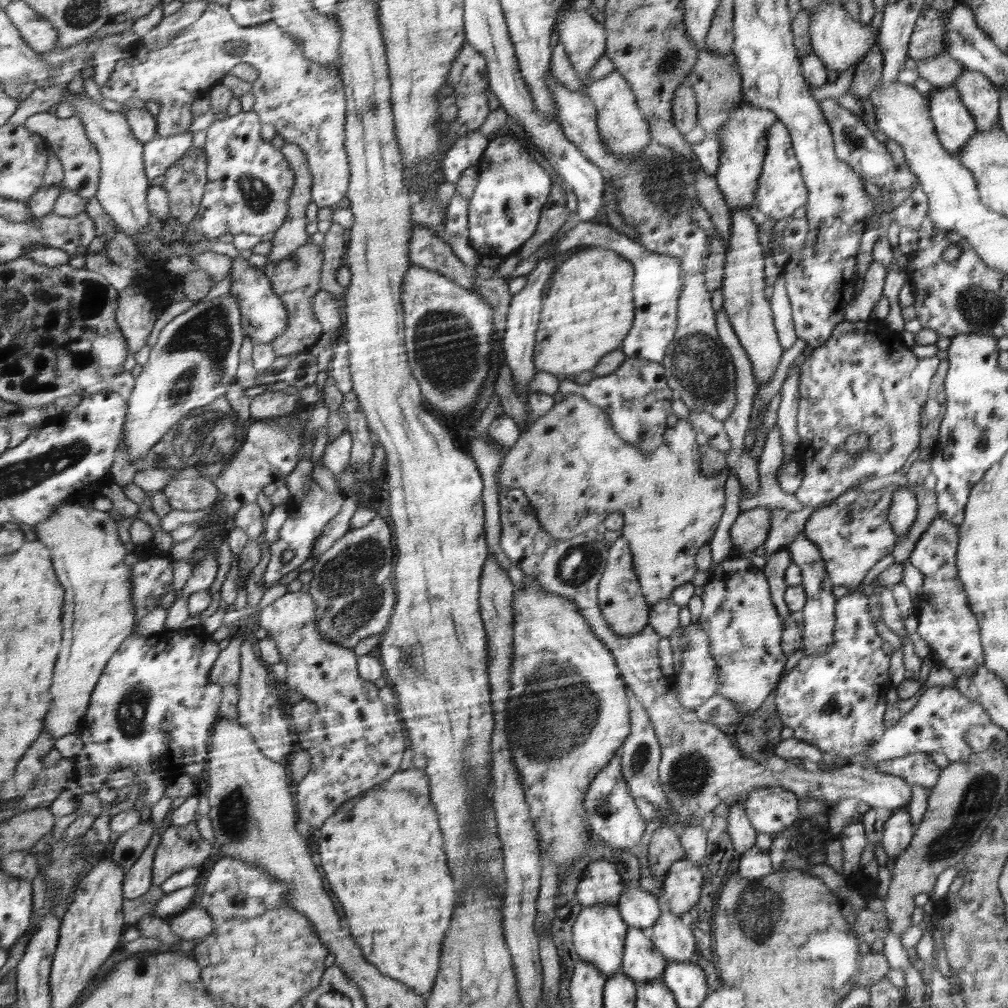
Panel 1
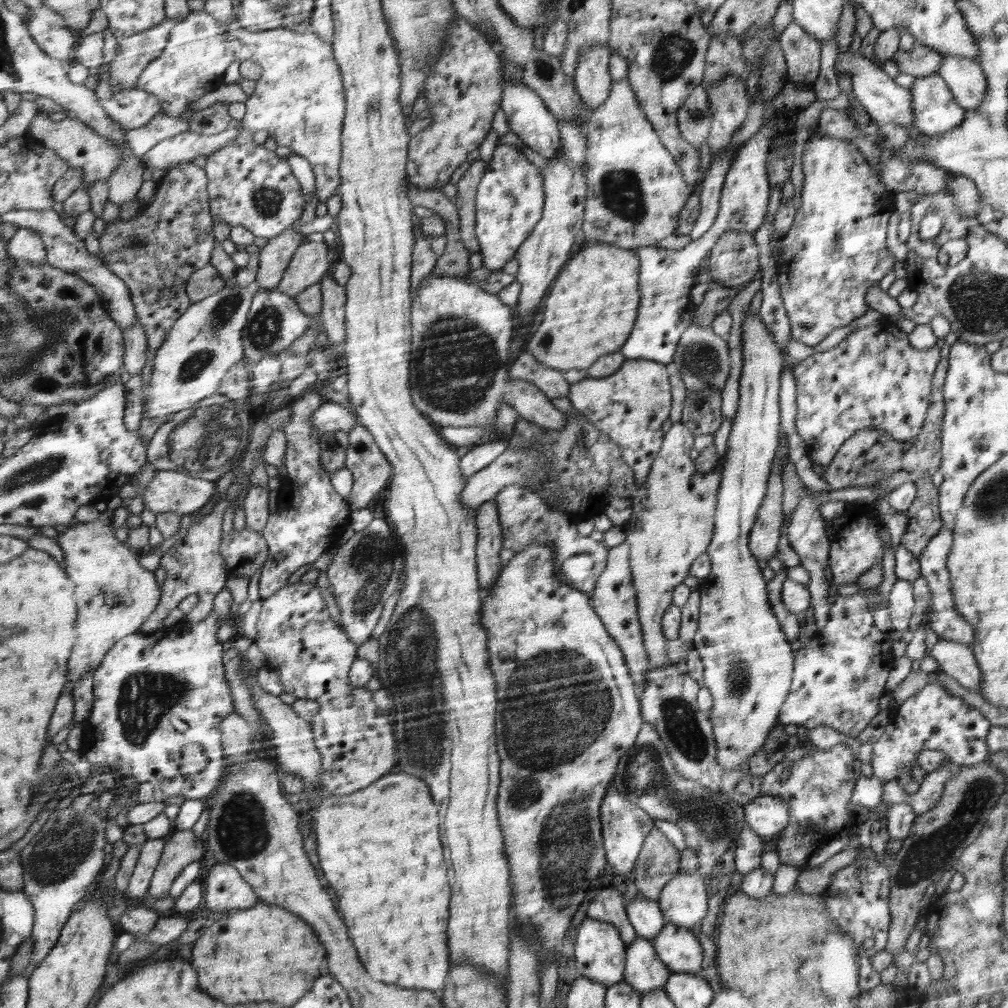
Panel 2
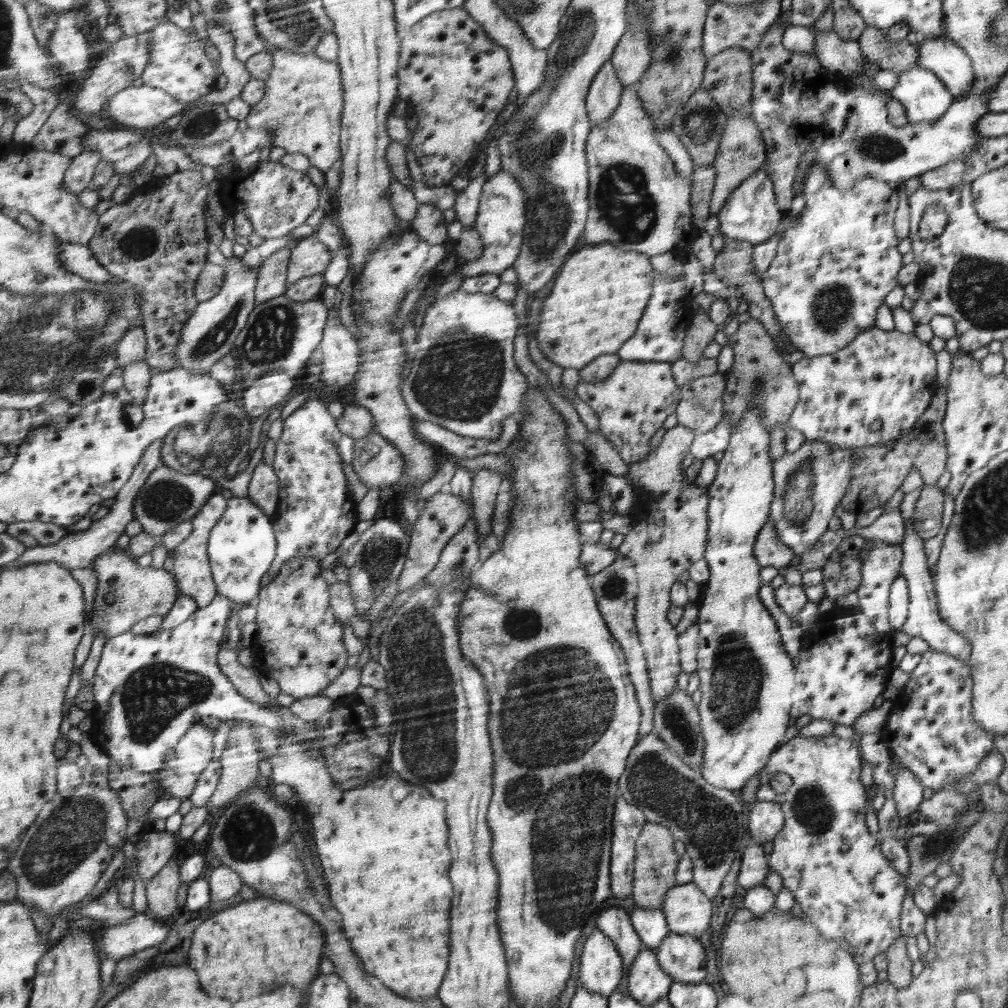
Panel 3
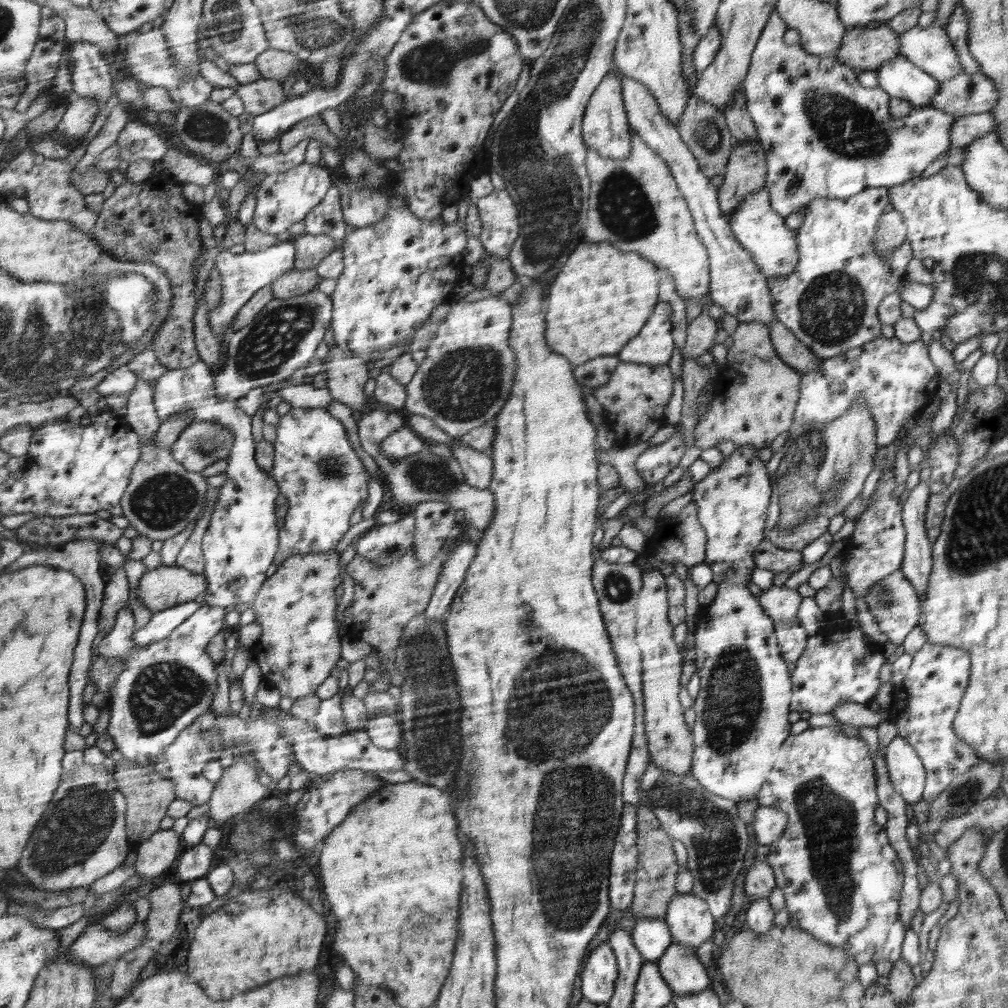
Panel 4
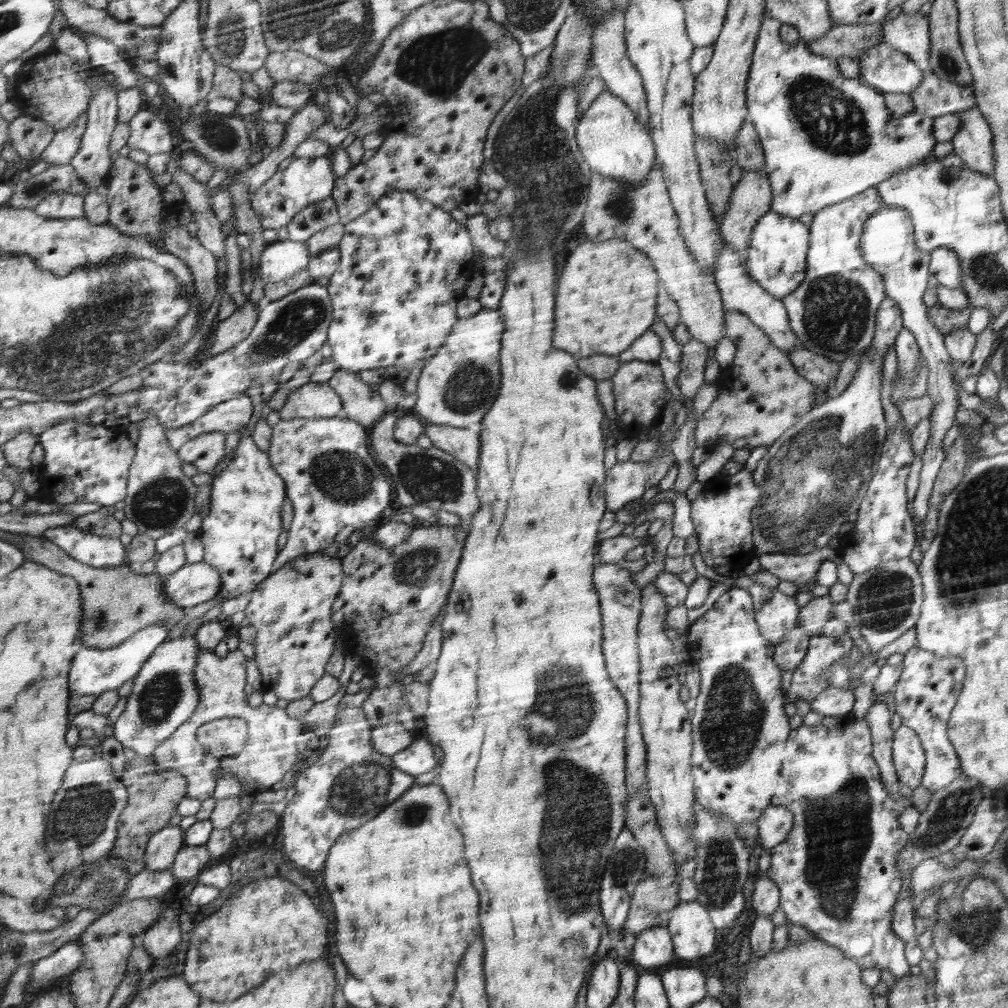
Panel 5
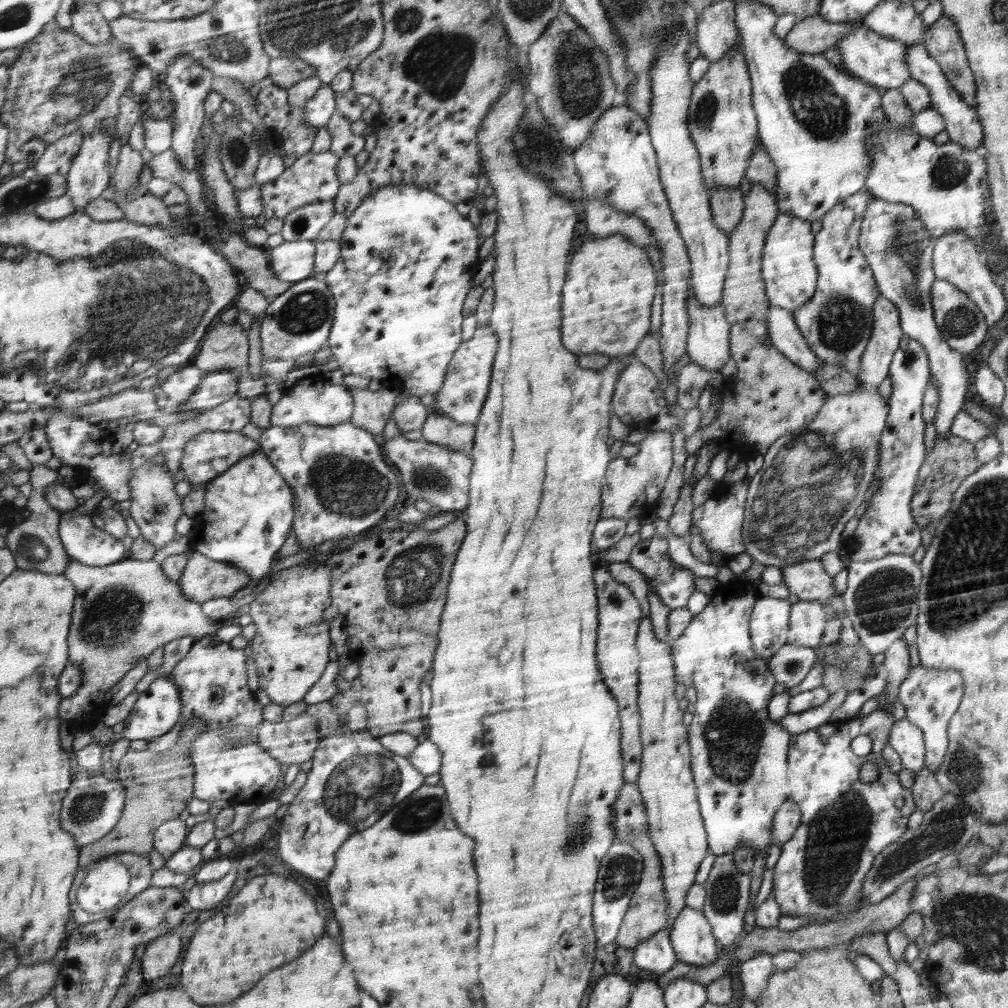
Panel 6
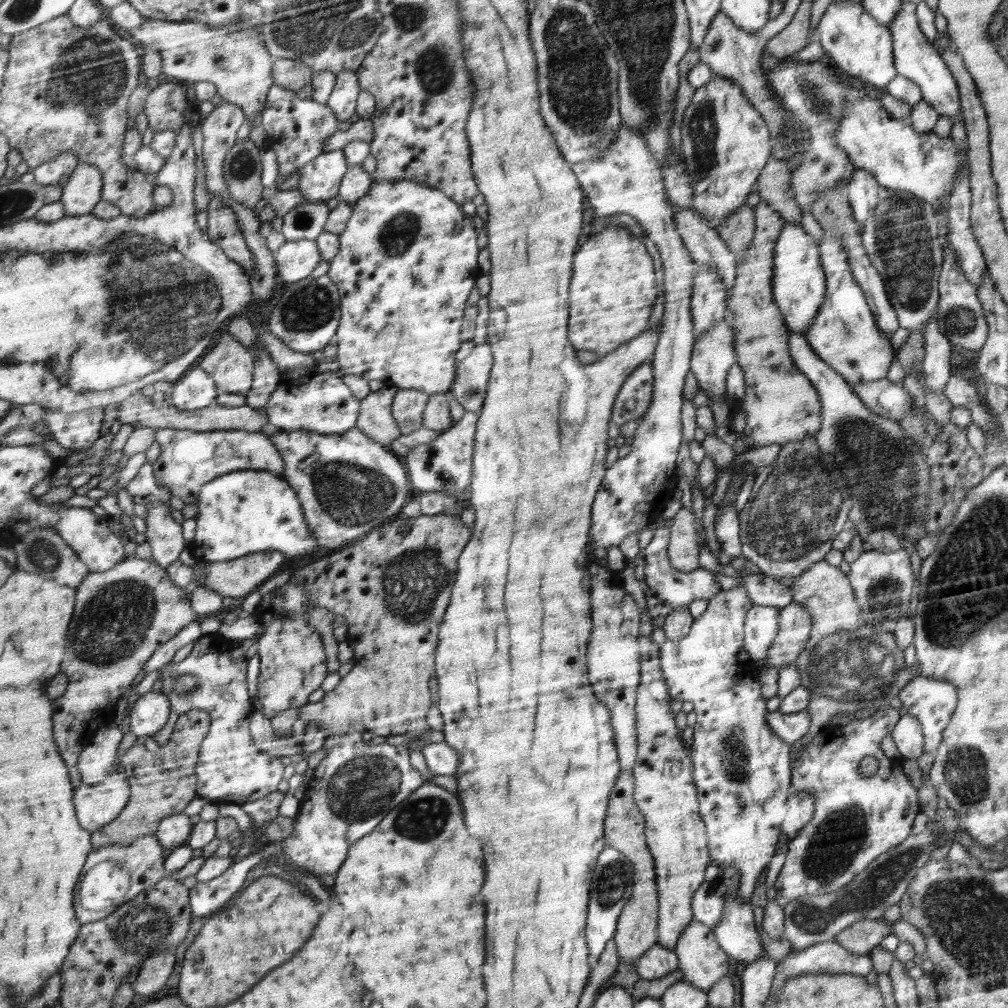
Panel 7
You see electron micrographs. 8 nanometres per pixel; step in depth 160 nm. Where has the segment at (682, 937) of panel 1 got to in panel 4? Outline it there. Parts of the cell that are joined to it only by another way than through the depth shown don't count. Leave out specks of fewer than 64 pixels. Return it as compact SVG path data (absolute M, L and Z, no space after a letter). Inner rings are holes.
M672 944L656 961L674 995L694 995L708 986L710 978L706 968L700 964L696 951L682 944Z

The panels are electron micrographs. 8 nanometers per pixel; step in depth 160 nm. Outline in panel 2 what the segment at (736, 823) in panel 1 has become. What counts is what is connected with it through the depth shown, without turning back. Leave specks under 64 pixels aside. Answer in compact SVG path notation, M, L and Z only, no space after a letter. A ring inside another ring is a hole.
M744 824L740 832L739 843L735 848L736 871L743 877L752 872L754 868L761 866L761 854L765 846L765 840L758 836L747 824Z

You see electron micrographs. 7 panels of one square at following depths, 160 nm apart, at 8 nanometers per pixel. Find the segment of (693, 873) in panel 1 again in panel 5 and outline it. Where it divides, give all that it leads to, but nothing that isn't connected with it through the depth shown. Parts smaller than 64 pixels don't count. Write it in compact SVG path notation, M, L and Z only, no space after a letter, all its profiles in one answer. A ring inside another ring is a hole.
M697 901L681 902L665 926L671 935L675 956L696 960L714 950L714 922L710 910Z

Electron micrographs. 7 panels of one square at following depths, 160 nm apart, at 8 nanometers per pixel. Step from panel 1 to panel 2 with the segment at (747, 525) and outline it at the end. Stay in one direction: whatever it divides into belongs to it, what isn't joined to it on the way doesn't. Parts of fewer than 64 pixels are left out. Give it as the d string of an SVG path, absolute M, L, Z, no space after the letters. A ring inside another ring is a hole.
M780 432L778 451L768 477L766 496L762 500L754 530L751 532L751 552L763 563L770 557L775 557L780 534L782 534L781 528L784 526L781 507L783 499L782 468L789 461L790 452L786 439L786 434Z

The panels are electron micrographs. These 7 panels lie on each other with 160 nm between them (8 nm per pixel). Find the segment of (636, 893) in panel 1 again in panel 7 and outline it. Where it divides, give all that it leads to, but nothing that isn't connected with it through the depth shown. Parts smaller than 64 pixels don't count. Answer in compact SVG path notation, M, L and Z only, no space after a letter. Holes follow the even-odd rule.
M656 943L636 964L637 973L642 979L652 980L670 974L679 968L677 954L662 948Z

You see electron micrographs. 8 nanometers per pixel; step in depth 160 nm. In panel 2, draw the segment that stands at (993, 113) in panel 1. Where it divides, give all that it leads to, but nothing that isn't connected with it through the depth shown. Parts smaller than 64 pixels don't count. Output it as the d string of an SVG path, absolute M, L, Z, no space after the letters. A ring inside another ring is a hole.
M942 55L938 75L950 86L955 100L974 112L987 92L987 77L983 67L968 58Z

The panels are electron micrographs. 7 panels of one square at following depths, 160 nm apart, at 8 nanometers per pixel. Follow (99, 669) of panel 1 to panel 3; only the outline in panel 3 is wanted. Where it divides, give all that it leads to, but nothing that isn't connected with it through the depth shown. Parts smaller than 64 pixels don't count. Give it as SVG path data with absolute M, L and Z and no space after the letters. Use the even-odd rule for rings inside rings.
M113 548L100 555L91 566L97 571L98 591L93 611L94 637L98 630L105 630L105 636L112 640L125 632L130 632L138 622L150 616L167 616L184 596L179 588L179 580L174 572L154 567L142 567L137 558L127 549Z

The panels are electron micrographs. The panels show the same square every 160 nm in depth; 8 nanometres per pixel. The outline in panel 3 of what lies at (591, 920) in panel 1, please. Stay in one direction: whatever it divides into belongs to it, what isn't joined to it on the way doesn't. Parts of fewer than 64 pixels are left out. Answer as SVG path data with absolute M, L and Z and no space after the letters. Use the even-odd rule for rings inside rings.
M598 929L584 942L579 959L580 986L602 996L614 994L622 978L623 963L615 942Z

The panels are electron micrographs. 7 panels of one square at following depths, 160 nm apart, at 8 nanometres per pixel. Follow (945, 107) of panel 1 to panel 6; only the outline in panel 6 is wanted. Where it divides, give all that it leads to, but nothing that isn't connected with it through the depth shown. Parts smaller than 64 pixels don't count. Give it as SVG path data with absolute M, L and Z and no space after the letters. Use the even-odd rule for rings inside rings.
M862 19L850 21L851 32L843 36L836 45L842 60L842 68L848 74L859 77L874 85L881 91L898 89L911 79L911 71L907 65L907 48L901 40L890 36L882 36L862 23Z

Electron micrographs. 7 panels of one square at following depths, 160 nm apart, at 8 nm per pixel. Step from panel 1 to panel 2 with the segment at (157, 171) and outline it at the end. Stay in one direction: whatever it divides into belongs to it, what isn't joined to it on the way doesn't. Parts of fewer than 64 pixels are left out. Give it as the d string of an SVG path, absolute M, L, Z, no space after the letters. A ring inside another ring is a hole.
M230 126L222 134L206 136L197 132L184 132L163 140L143 156L144 163L150 169L165 170L193 162L196 158L209 158L218 149L230 144L239 137L239 128Z

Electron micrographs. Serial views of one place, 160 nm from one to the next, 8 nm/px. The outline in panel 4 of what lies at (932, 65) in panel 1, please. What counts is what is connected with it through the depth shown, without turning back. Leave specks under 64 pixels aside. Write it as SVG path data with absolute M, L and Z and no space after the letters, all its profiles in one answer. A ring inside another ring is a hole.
M887 23L880 25L879 27L873 28L868 31L864 27L852 27L848 28L848 31L844 35L843 44L840 45L840 49L836 54L836 60L845 65L855 68L856 71L867 70L867 69L876 69L881 64L888 62L888 60L894 59L900 55L900 34L894 32Z

